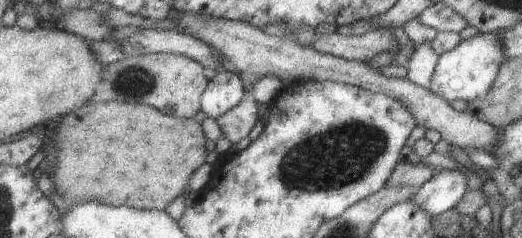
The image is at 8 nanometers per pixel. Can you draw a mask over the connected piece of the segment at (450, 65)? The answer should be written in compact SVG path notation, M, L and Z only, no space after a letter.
M477 32L470 39L461 40L455 47L438 56L431 73L429 90L448 103L483 99L497 75L500 63L505 59L498 32Z

